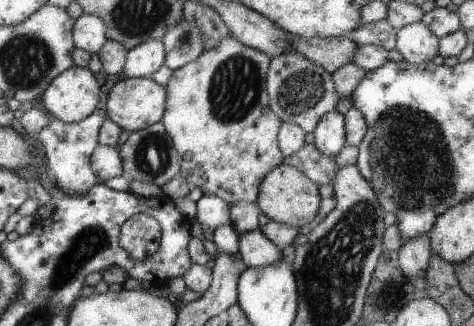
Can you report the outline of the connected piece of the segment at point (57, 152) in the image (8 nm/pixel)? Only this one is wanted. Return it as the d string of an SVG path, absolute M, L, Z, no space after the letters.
M95 109L87 118L76 123L66 123L56 118L36 134L35 137L45 146L46 164L55 176L54 186L65 194L87 194L99 182L98 176L93 172L90 156L98 145L100 126L106 118L107 114L103 114L103 110Z

